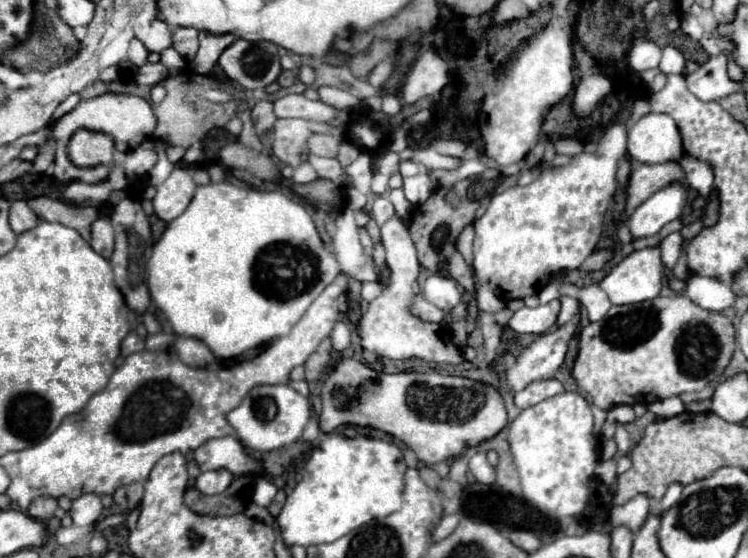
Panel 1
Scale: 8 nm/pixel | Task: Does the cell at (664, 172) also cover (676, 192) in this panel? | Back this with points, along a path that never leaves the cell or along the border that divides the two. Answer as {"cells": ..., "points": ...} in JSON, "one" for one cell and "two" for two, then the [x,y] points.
{"cells":"two","points":[[625,219],[628,219],[641,203],[644,203],[659,189],[675,181],[684,182]]}

